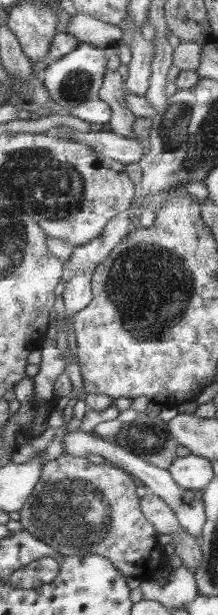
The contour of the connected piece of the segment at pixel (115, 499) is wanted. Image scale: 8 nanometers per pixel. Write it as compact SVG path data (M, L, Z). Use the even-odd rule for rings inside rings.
M62 453L44 465L38 485L19 511L21 529L41 538L42 542L58 549L60 554L84 557L97 554L109 558L126 578L134 578L140 583L154 582L154 576L160 572L160 567L164 566L164 561L167 560L163 546L156 539L155 525L142 511L141 497L136 495L138 486L138 480L131 473L112 463L94 464L87 458Z

